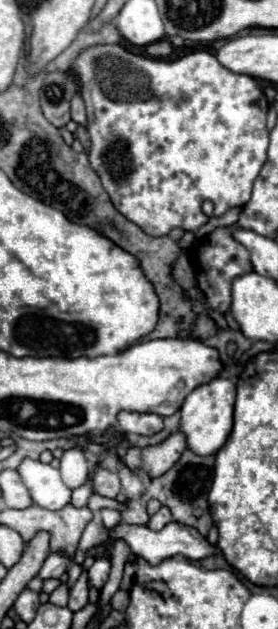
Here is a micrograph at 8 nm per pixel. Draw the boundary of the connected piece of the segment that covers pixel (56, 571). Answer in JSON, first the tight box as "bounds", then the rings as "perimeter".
{"bounds":[44,551,72,579],"perimeter":[[[62,551],[50,553],[50,557],[46,561],[52,561],[52,563],[44,565],[44,579],[48,579],[48,577],[56,577],[58,579],[66,571],[66,567],[72,563],[72,559],[66,557]]]}

